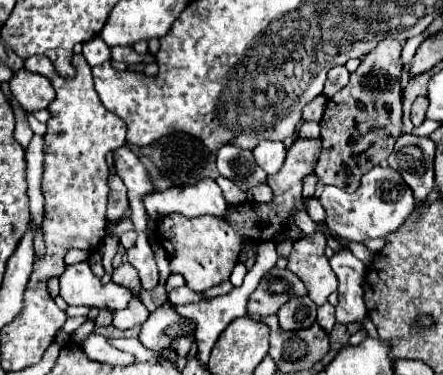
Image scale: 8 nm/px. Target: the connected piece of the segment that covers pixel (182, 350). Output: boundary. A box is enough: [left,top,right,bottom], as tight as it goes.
[170,337,192,357]

